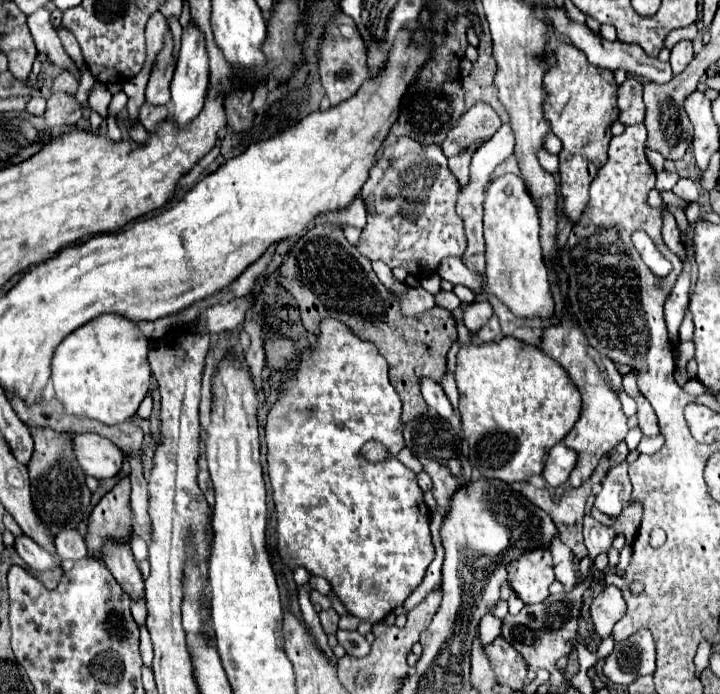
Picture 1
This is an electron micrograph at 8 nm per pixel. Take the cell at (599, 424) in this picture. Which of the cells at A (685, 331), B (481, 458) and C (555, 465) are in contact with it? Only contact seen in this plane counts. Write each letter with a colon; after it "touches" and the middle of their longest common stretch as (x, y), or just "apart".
A: apart
B: touches (572, 383)
C: touches (576, 459)

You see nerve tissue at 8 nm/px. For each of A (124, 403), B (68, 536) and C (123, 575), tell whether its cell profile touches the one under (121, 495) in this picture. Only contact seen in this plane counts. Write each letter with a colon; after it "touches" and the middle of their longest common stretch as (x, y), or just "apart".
A: apart
B: touches (86, 545)
C: touches (106, 540)

